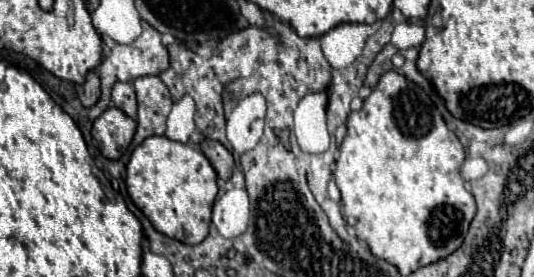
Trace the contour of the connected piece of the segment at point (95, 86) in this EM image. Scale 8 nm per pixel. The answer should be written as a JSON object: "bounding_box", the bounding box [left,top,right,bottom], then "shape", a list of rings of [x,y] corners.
{"bounding_box":[80,70,100,108],"shape":[[[90,70],[86,76],[86,82],[82,84],[82,90],[80,90],[80,102],[86,108],[90,108],[98,102],[98,98],[100,98],[100,78],[94,70]]]}

